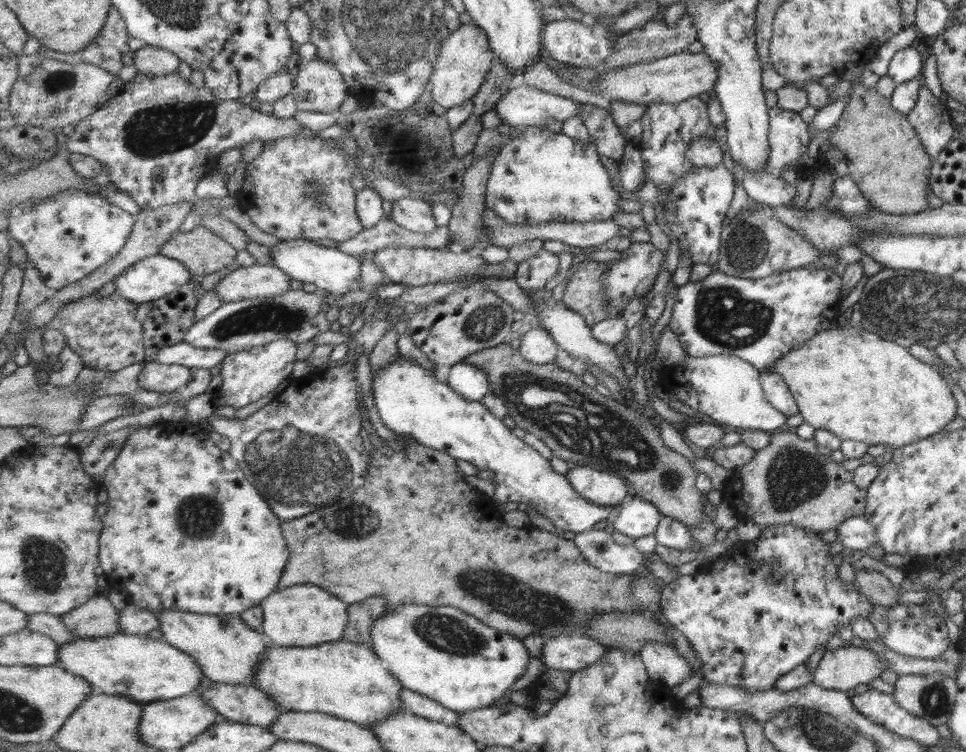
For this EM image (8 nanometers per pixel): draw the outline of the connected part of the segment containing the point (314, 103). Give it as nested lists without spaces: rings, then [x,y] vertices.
[[[317,57],[297,64],[292,96],[298,110],[336,115],[348,95],[349,86],[333,63]]]

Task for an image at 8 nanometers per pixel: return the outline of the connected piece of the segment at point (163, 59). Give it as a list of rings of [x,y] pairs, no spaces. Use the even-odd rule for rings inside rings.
[[[145,45],[134,52],[138,74],[151,77],[171,75],[179,71],[180,64],[180,59],[173,52],[154,45]]]

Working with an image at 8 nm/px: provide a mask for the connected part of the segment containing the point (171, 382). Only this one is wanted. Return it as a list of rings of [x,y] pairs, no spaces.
[[[147,362],[138,374],[137,383],[146,391],[170,393],[191,379],[192,372],[188,366]]]

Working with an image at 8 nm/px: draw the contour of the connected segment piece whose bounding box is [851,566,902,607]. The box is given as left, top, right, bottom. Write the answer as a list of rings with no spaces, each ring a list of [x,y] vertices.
[[[858,566],[853,581],[856,591],[868,598],[871,605],[890,607],[897,604],[901,589],[894,587],[881,573]]]

